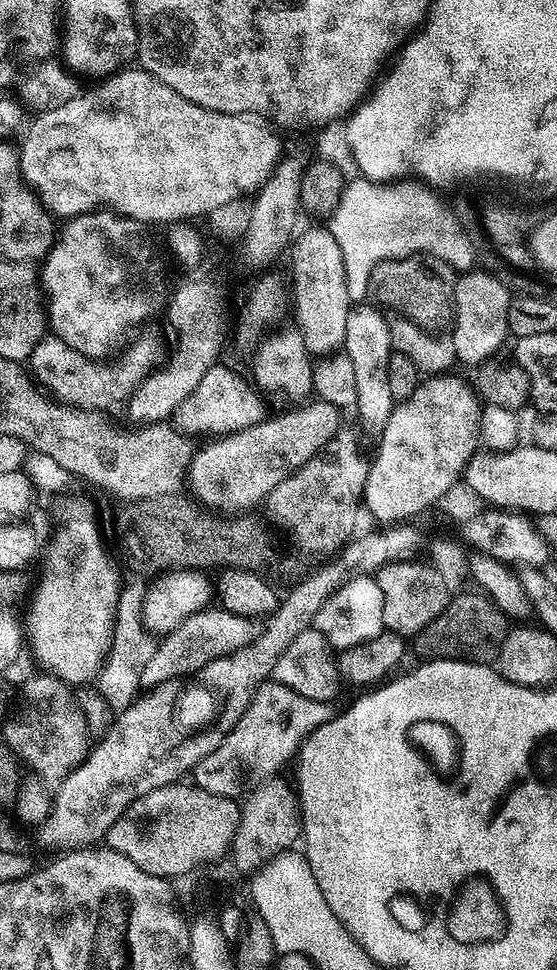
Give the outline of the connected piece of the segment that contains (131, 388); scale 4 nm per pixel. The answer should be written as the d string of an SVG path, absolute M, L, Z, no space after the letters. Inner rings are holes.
M148 332L145 334L145 336L140 336L137 338L136 341L133 342L132 345L129 346L128 349L125 350L124 353L121 354L120 357L117 358L117 360L112 360L109 362L109 364L103 364L103 359L100 358L93 358L91 356L87 356L86 354L82 354L80 351L77 350L77 348L71 348L69 344L65 342L65 340L62 339L62 337L55 335L55 334L46 334L44 335L41 340L38 342L38 346L34 346L34 350L32 351L31 357L30 357L30 370L31 373L47 388L50 389L57 397L63 398L67 403L74 404L79 408L86 408L89 410L96 410L101 407L100 403L103 402L103 400L122 400L122 402L127 401L129 397L132 395L132 393L135 391L137 387L151 373L154 371L154 369L157 367L158 362L156 362L156 359L158 359L160 356L160 340L158 337L155 336L154 333Z

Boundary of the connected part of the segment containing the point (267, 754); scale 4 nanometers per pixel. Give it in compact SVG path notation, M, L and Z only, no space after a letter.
M260 684L244 713L236 724L224 733L220 744L196 764L194 783L210 794L243 797L263 780L273 779L277 775L276 770L299 753L304 739L314 730L318 730L318 726L332 720L332 706L326 700L302 698L302 694L290 690L285 684Z

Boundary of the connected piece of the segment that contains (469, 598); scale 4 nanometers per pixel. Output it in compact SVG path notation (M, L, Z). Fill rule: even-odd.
M479 591L464 592L461 596L453 595L446 610L430 622L414 637L416 652L425 661L430 660L465 660L471 664L491 665L497 659L499 648L510 629L509 617L498 608L495 601Z

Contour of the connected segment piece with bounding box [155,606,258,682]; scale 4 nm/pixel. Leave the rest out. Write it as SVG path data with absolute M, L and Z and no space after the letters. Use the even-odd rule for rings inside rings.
M209 606L193 616L187 616L181 624L167 633L164 641L155 645L160 652L160 674L162 682L191 677L199 673L210 662L214 662L223 656L231 656L232 653L242 650L258 634L258 628L253 621L246 616L235 616L222 607Z

